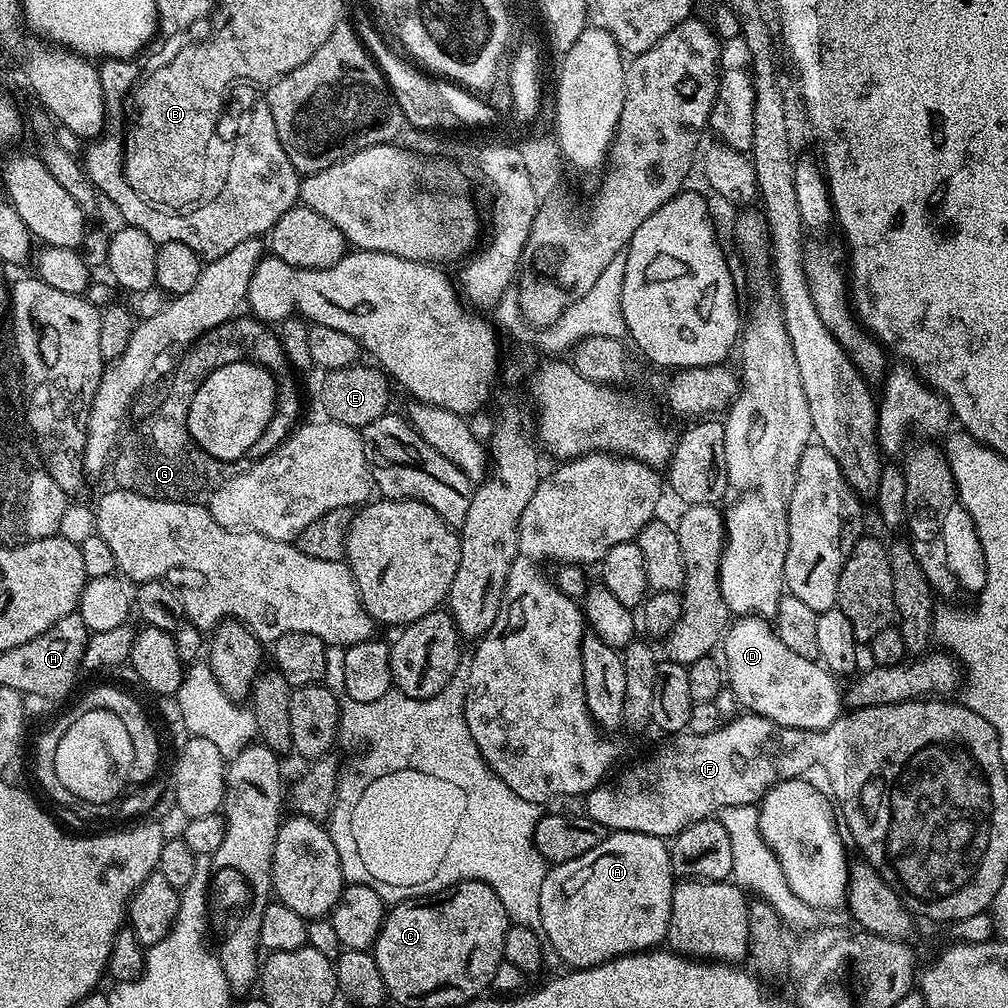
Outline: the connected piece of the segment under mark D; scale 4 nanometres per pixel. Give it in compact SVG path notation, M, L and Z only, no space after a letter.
M741 616L729 623L723 637L722 667L726 684L741 709L770 718L778 728L801 728L821 732L842 714L842 688L823 664L794 654L776 636L775 627L758 616Z

